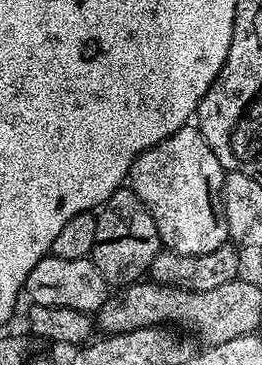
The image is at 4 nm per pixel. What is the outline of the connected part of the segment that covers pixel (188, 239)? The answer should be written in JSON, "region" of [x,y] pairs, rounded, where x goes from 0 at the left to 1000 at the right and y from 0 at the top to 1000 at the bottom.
{"region":[[[748,342],[687,348],[653,375],[527,425],[485,501],[576,584],[626,685],[771,699],[863,674],[874,630],[844,537],[859,471]]]}

